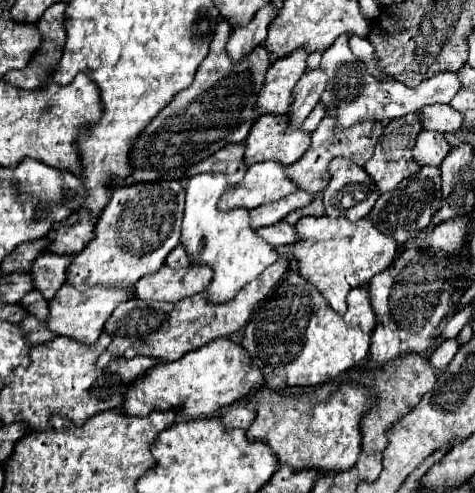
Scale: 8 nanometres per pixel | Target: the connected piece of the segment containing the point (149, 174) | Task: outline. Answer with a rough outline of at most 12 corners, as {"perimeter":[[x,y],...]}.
{"perimeter":[[219,20],[189,88],[135,142],[135,176],[181,180],[243,142],[269,70],[257,46],[231,64]]}

